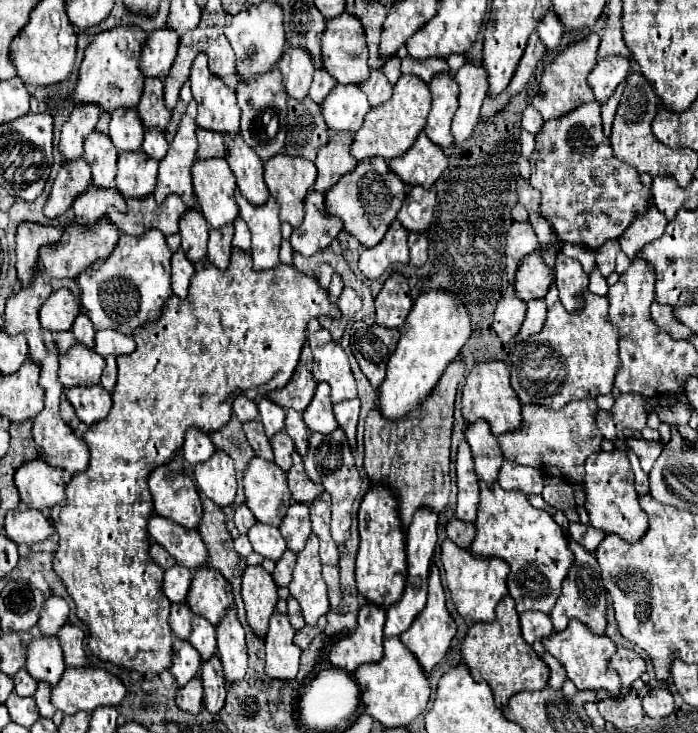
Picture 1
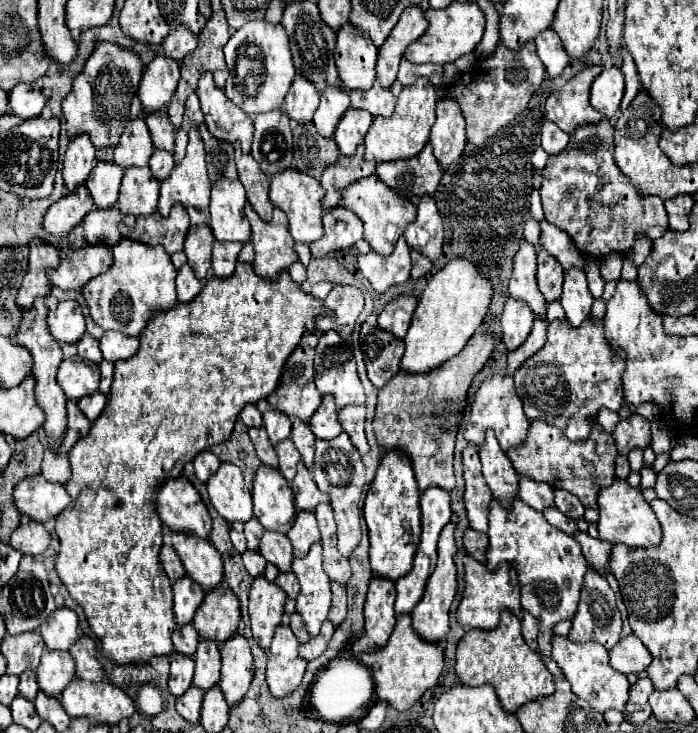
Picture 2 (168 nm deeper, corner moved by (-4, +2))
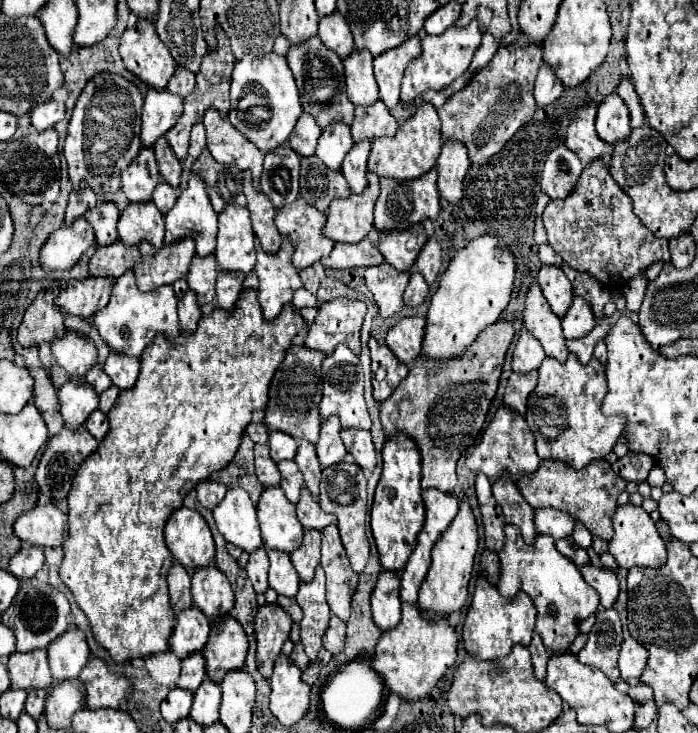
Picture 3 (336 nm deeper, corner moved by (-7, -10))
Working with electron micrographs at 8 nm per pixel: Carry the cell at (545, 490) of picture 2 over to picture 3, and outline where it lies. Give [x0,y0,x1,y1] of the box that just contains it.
[535,508,577,540]

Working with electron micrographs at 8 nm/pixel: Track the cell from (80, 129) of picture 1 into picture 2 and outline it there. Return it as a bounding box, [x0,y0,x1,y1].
[64,134,94,192]

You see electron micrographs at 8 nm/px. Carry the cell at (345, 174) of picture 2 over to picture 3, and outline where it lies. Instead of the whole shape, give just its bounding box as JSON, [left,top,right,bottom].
[323,174,379,244]

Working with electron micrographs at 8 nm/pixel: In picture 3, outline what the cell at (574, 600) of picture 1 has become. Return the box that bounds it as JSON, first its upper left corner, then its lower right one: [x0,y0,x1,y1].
[577,608,623,682]

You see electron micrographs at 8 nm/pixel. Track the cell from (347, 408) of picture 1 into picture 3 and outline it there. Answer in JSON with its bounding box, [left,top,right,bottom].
[341,428,377,476]

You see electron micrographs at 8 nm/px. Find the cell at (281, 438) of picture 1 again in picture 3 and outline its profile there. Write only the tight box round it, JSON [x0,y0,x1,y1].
[277,460,303,504]

